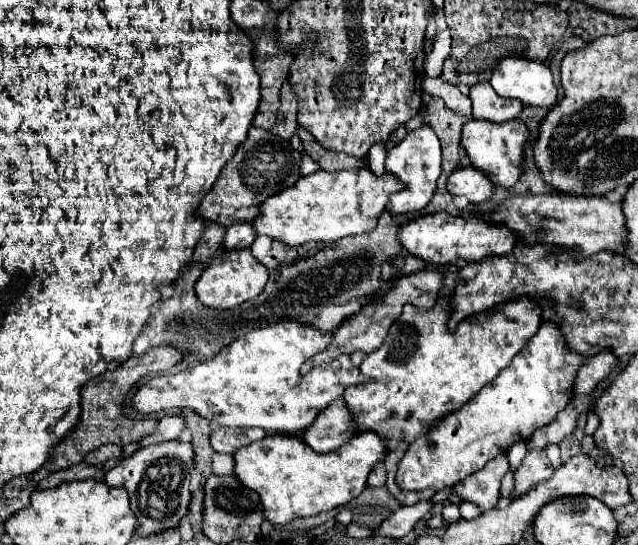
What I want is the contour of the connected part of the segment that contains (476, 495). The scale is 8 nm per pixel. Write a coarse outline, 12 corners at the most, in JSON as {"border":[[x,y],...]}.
{"border":[[497,456],[455,486],[435,492],[431,502],[459,496],[481,512],[497,506],[501,478],[511,464]]}

